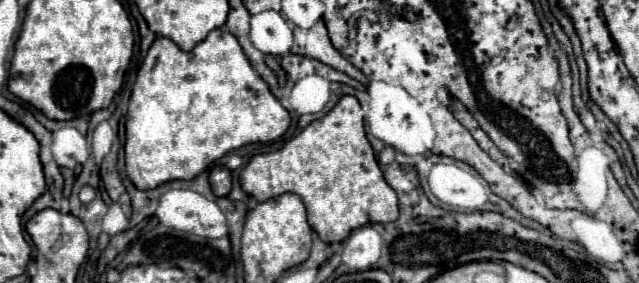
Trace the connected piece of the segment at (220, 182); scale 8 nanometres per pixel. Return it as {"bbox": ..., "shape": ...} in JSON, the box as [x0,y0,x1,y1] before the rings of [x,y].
{"bbox":[209,165,231,197],"shape":[[[217,165],[211,169],[209,173],[209,181],[211,181],[211,189],[217,197],[225,197],[231,191],[231,171],[223,165]]]}

